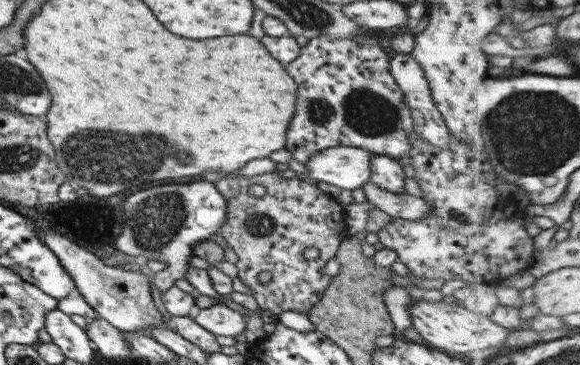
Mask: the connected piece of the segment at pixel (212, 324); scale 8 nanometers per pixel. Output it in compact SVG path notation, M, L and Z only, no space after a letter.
M222 303L201 309L195 321L215 336L238 336L246 328L244 316Z

